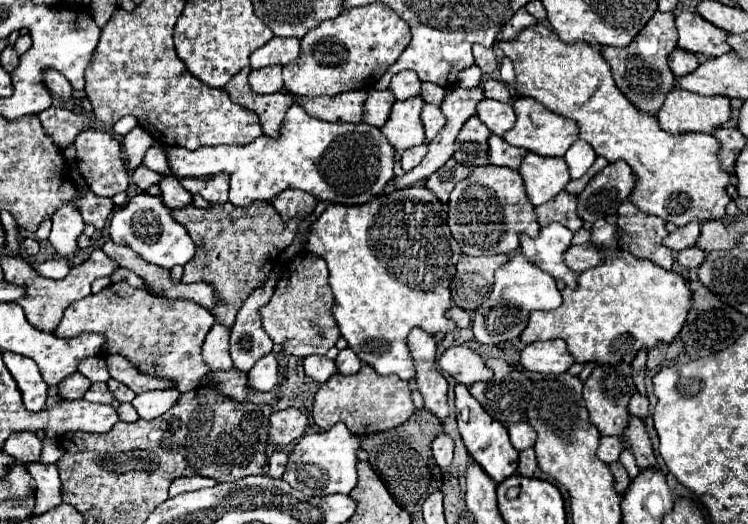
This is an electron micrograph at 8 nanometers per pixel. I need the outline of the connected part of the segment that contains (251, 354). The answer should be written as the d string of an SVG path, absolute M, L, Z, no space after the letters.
M281 268L269 272L269 278L263 282L263 286L255 288L253 294L249 294L237 314L237 320L231 328L231 358L235 368L239 370L249 372L253 364L269 354L273 348L273 340L265 334L261 326L259 308L263 308L271 300L279 278Z

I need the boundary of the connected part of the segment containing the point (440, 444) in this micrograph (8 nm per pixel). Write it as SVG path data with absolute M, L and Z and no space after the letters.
M439 434L435 440L433 440L433 456L435 456L435 462L441 466L441 470L447 470L451 466L451 460L453 460L453 438L449 434Z

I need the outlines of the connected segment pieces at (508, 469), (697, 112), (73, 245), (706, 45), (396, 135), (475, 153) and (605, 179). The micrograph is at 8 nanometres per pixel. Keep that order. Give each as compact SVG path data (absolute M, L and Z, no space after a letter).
M457 384L455 386L455 404L457 408L469 408L471 410L471 418L469 422L461 422L459 426L459 432L461 432L461 438L465 442L465 448L467 452L473 456L473 460L499 484L503 482L505 478L513 476L517 472L517 456L519 452L513 448L511 440L509 440L509 434L507 434L507 428L493 420L485 410L483 406L469 394L469 388L463 386L463 384Z
M675 88L667 94L663 108L657 114L661 128L669 134L703 132L713 134L731 116L729 98L721 96L699 96Z
M63 206L51 219L52 228L48 240L59 256L71 260L77 252L77 238L85 230L85 222L75 206Z
M683 10L675 18L675 28L677 28L677 46L693 52L693 54L703 54L717 58L725 52L729 52L729 46L725 42L727 34L723 30L717 30L711 22L705 22L699 14L693 14L689 10Z
M421 96L393 104L391 116L381 132L389 138L395 150L407 150L425 142L425 128L421 122L423 106L425 100Z
M471 116L455 140L453 158L465 166L487 166L489 164L489 140L491 132L483 126L477 116Z
M627 162L605 166L577 196L577 216L583 222L597 222L617 214L621 202L635 188L635 178Z

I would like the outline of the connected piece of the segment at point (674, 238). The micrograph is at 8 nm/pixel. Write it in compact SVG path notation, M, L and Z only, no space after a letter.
M693 220L693 222L689 222L687 226L677 228L673 234L669 234L669 236L663 240L663 246L671 248L673 252L681 252L681 250L685 250L685 248L695 246L695 242L697 242L697 238L699 238L699 232L701 232L701 224L699 224L699 220Z

